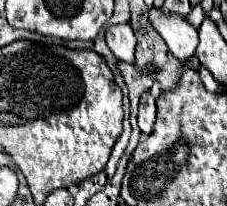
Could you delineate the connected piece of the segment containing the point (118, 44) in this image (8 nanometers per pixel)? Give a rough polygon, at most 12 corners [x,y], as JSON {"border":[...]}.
{"border":[[112,25],[106,43],[126,63],[134,61],[132,27]]}

